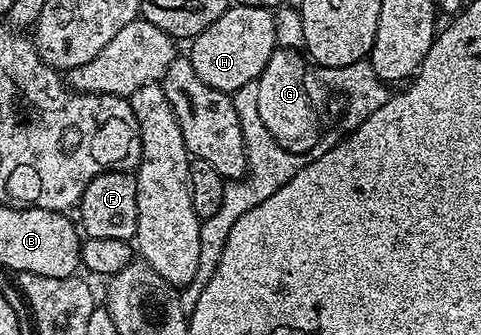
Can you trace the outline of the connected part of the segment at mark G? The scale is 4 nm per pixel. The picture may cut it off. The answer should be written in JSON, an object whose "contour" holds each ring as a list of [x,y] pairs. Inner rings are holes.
{"contour":[[[280,46],[256,80],[259,117],[275,141],[288,153],[308,154],[307,151],[318,146],[323,135],[321,105],[329,91],[308,64],[310,62],[300,50]]]}

